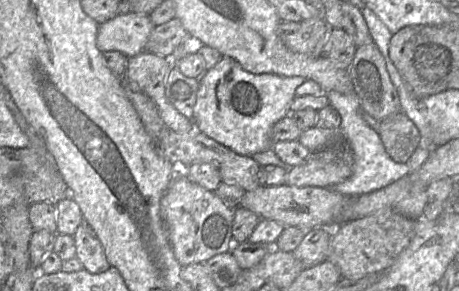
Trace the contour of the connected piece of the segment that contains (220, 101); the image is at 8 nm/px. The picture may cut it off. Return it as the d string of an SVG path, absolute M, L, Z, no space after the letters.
M223 56L199 78L193 124L196 129L237 154L252 157L272 148L272 129L290 113L295 91L306 80L302 76L253 74L245 71L234 59Z

